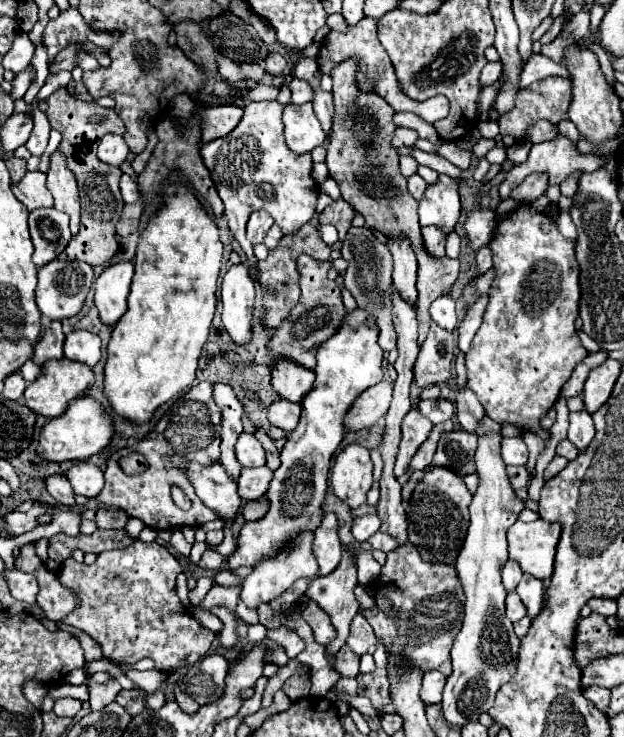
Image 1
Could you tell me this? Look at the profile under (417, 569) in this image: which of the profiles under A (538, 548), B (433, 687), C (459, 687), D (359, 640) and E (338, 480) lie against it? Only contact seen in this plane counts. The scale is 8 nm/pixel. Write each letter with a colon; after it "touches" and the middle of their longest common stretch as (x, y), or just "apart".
A: apart
B: touches (437, 670)
C: touches (462, 618)
D: touches (370, 625)
E: apart

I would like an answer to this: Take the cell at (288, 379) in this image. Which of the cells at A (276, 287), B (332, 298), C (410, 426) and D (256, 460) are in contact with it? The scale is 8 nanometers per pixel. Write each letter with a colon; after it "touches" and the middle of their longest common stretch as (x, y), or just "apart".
A: apart
B: touches (293, 362)
C: apart
D: apart

